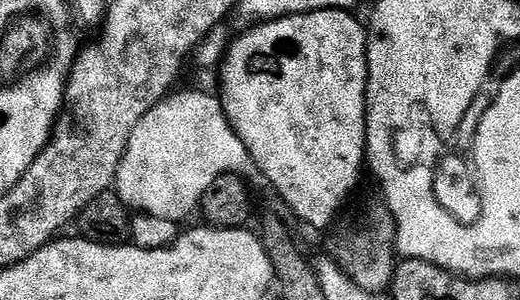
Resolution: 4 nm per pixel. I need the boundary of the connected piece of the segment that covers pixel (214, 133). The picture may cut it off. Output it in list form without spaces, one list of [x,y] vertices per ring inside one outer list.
[[[186,89],[183,93],[174,91],[166,100],[158,104],[151,119],[145,117],[136,123],[136,127],[130,132],[128,147],[122,153],[122,162],[118,168],[116,192],[120,200],[131,210],[141,211],[158,223],[163,221],[182,221],[190,212],[197,210],[202,204],[202,196],[225,173],[237,173],[245,177],[247,182],[261,182],[262,172],[250,157],[250,152],[244,147],[244,143],[236,135],[236,131],[226,120],[226,112],[221,100],[210,93],[201,93],[198,89]]]

